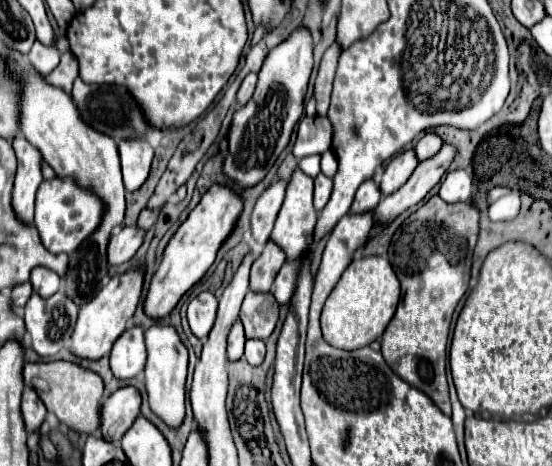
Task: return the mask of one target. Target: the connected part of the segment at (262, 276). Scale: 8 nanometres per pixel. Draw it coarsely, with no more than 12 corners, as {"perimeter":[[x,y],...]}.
{"perimeter":[[268,241],[252,265],[250,291],[268,293],[284,265],[282,249]]}

